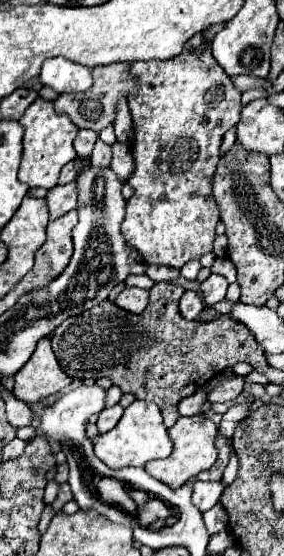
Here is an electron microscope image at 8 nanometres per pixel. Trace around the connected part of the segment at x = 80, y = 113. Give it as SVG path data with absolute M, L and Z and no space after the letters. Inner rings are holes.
M114 63L114 65L104 65L104 67L94 67L92 71L94 75L94 85L84 91L84 93L70 93L70 95L60 95L54 105L58 113L66 113L70 117L70 121L74 125L78 125L80 129L92 129L92 131L102 131L108 125L114 123L116 117L116 105L118 99L128 99L128 95L138 91L138 81L136 77L130 73L130 65L126 63Z

